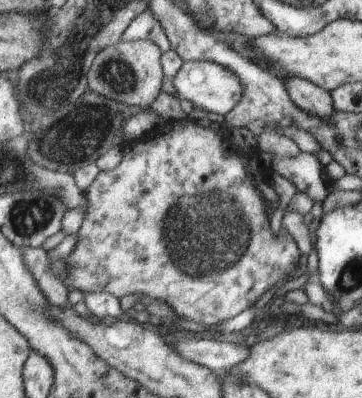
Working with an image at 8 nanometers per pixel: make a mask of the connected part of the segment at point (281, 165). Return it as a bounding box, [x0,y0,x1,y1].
[271,152,327,202]

